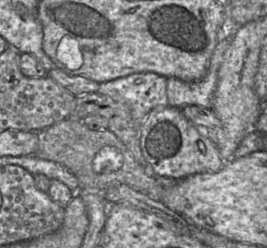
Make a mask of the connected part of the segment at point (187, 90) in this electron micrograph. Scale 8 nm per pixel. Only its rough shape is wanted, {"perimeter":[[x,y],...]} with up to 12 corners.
{"perimeter":[[231,38],[218,42],[200,81],[167,79],[168,106],[212,109]]}

